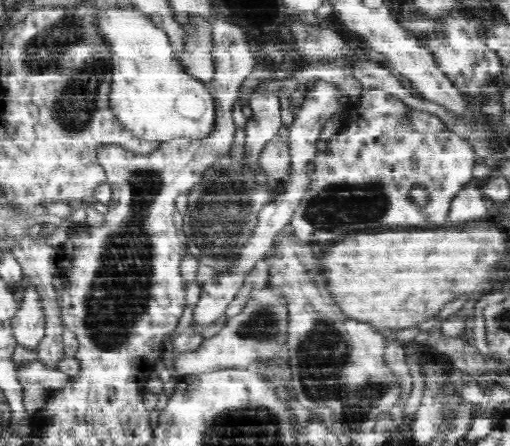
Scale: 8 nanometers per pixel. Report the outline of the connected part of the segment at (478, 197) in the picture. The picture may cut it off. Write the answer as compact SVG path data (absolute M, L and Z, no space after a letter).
M473 177L453 198L447 220L450 220L454 226L468 224L468 222L478 222L486 216L488 208L484 203L481 186L482 181Z

